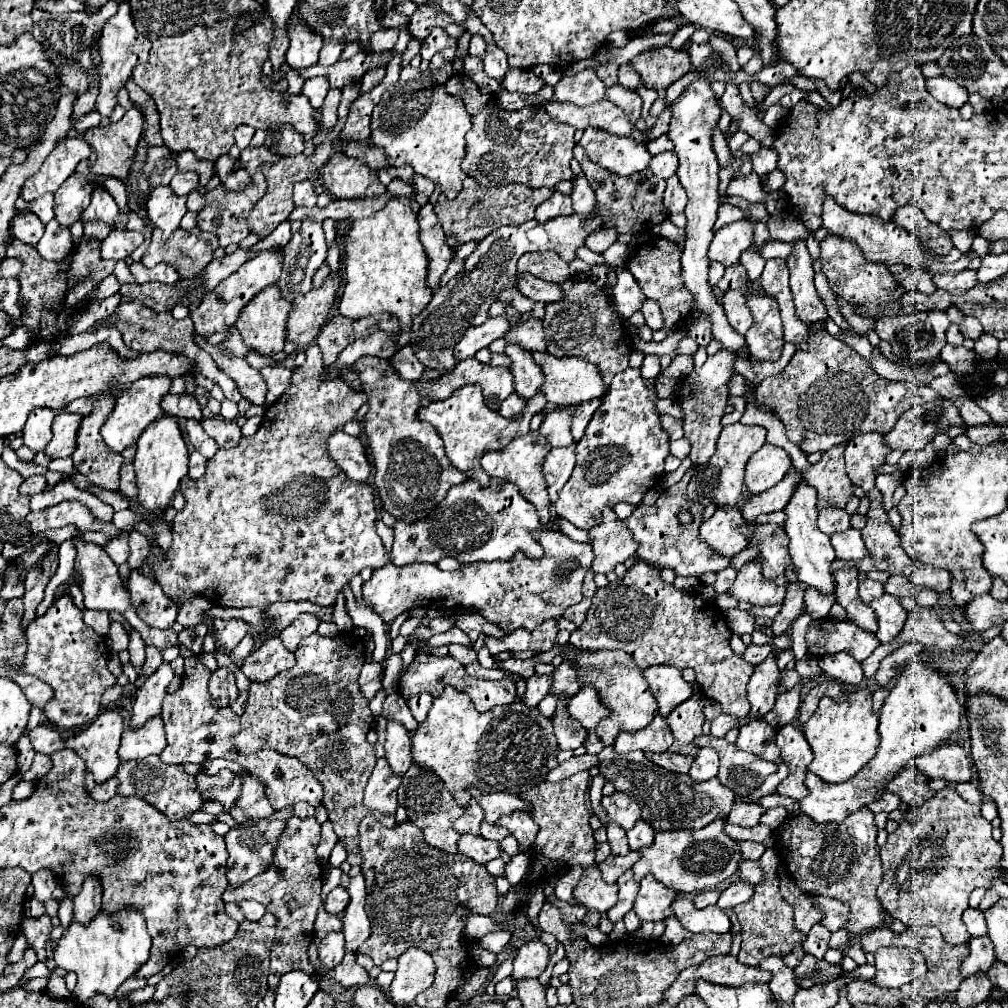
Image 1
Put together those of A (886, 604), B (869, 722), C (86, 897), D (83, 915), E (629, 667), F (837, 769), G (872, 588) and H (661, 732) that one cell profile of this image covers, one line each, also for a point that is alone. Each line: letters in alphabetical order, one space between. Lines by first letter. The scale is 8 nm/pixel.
A
B F
C D
E
G
H

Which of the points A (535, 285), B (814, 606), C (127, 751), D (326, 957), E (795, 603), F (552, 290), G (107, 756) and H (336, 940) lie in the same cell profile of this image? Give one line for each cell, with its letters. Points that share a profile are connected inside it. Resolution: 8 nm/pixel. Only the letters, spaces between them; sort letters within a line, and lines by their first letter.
A F
B
C
D H
E
G

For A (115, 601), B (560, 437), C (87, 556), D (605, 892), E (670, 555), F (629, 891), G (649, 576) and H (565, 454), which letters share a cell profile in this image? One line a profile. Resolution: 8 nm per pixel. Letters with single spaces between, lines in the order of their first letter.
A C
B
D
E
F
G
H

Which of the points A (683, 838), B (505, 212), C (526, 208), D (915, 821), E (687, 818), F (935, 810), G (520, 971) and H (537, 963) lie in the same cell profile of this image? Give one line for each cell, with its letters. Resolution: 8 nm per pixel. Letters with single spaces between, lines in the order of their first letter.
A
B C
D F
E
G H

